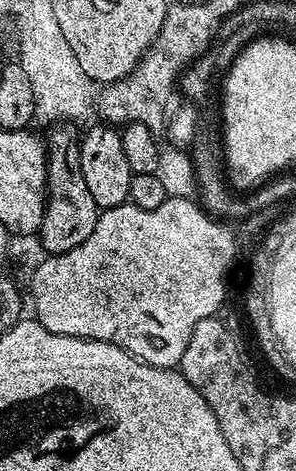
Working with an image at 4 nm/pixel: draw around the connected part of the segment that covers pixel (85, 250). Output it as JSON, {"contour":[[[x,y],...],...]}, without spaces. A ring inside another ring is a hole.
{"contour":[[[169,197],[160,207],[152,211],[144,211],[140,207],[131,205],[117,205],[111,209],[103,209],[96,219],[96,227],[92,235],[80,243],[80,247],[72,247],[72,251],[64,251],[48,255],[44,263],[37,267],[30,282],[30,289],[34,292],[32,302],[35,305],[35,318],[48,331],[56,335],[68,335],[69,337],[83,337],[89,341],[107,341],[124,351],[128,351],[138,361],[148,363],[152,367],[161,369],[173,369],[181,366],[184,347],[188,347],[188,339],[192,339],[192,331],[196,331],[196,323],[205,317],[213,317],[219,312],[218,308],[226,301],[226,276],[234,265],[234,256],[238,253],[238,241],[225,220],[211,217],[202,209],[197,200],[191,198]]]}

